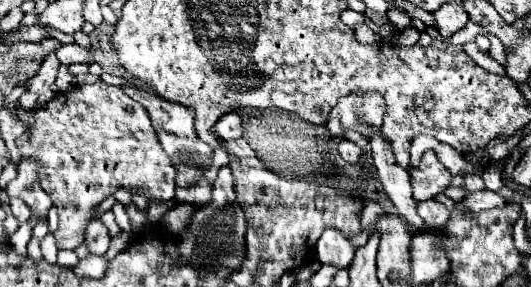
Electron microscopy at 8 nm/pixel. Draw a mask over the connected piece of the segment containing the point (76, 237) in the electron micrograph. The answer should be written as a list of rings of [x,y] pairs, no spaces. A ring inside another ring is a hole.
[[[96,82],[92,86],[74,86],[68,92],[56,94],[46,106],[36,110],[30,136],[24,134],[16,142],[22,156],[34,156],[40,162],[40,170],[38,170],[40,184],[60,214],[60,224],[58,230],[54,232],[60,250],[74,250],[84,242],[86,224],[96,212],[96,208],[92,206],[100,206],[100,202],[110,194],[114,194],[118,188],[140,192],[142,196],[154,200],[174,198],[174,188],[176,188],[174,168],[168,154],[162,150],[156,138],[156,132],[150,124],[150,116],[146,108],[142,108],[142,104],[126,96],[126,92],[122,92],[120,86]]]

